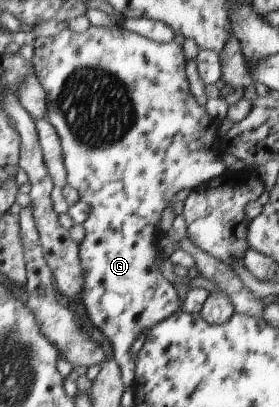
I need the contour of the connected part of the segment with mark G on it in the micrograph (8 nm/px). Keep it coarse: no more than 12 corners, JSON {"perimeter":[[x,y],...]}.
{"perimeter":[[37,36],[32,73],[121,384],[177,312],[161,212],[225,173],[177,43]]}

